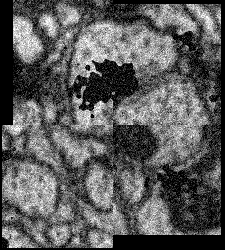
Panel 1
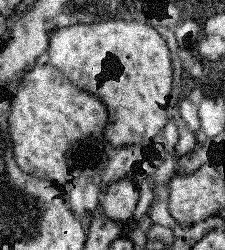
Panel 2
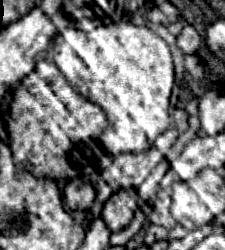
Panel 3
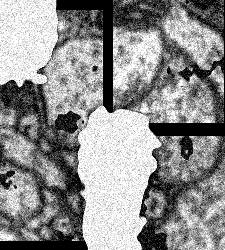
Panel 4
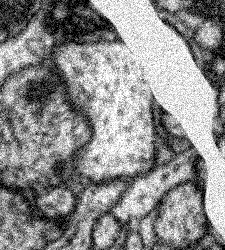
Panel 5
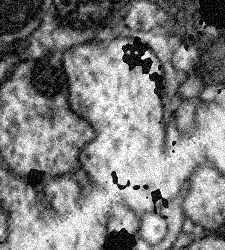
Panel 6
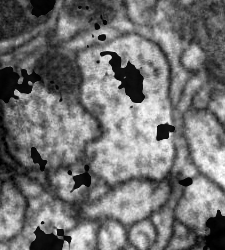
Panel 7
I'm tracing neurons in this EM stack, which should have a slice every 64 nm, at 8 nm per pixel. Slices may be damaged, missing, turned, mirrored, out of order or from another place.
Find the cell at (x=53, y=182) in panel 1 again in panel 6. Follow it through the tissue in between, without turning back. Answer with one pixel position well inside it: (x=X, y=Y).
(x=213, y=201)

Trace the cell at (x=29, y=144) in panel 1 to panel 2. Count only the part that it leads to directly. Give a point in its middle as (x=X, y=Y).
(x=187, y=145)

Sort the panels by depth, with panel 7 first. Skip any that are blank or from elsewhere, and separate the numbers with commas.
7, 6, 5, 4, 3, 2, 1

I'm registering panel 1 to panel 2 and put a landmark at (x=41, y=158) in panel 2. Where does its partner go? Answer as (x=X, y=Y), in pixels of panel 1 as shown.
(x=178, y=143)

